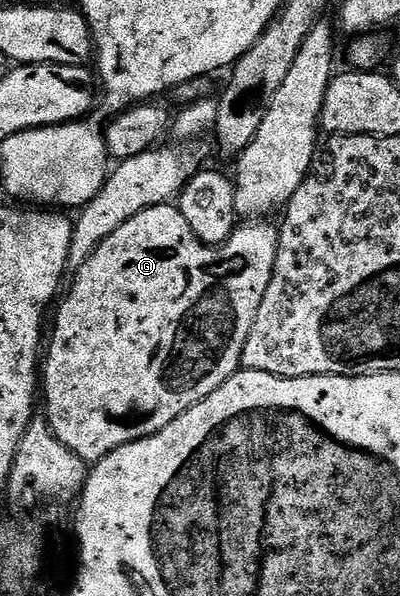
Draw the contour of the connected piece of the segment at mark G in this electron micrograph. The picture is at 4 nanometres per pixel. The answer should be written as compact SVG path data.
M169 202L167 204L159 204L153 208L142 210L142 214L134 214L134 218L130 218L130 222L126 222L122 226L118 226L118 230L114 230L114 234L110 234L110 238L106 238L106 242L102 242L102 246L98 246L98 250L94 250L92 257L85 262L83 266L75 269L74 276L76 281L72 284L72 289L68 292L68 297L64 301L61 299L60 313L56 316L56 325L51 325L50 336L52 332L52 341L47 341L46 355L42 360L42 408L46 413L46 419L49 427L52 428L52 433L67 447L70 451L75 452L76 456L85 462L95 462L97 460L105 460L110 453L118 450L127 444L133 444L139 440L146 440L148 437L158 434L166 426L170 426L170 422L174 422L186 410L190 410L198 402L202 402L210 394L214 394L214 390L218 390L223 386L230 377L235 376L238 369L241 367L240 359L242 358L242 350L246 346L246 338L250 334L250 330L254 326L254 318L258 318L258 306L262 306L262 298L266 298L266 286L270 286L270 278L272 277L272 270L274 268L274 258L278 252L278 238L280 237L279 231L275 227L271 228L268 222L261 223L257 226L252 222L244 222L237 227L233 232L232 237L219 246L207 246L192 233L190 226L186 226L186 218L182 218L179 207L175 203Z

